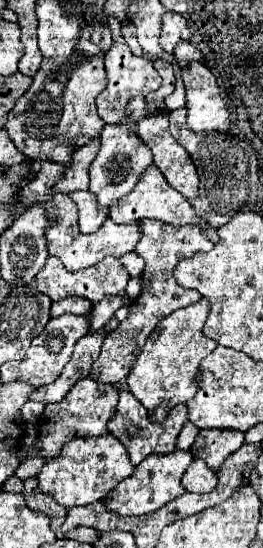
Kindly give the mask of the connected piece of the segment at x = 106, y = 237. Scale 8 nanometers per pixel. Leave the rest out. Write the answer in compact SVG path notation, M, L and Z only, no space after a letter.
M57 192L47 204L45 204L45 214L49 216L49 226L45 228L45 238L47 238L47 250L51 256L57 256L63 266L69 272L75 270L83 270L89 268L97 262L101 262L106 256L123 256L127 252L133 252L135 244L141 238L141 228L139 224L127 224L127 226L119 226L115 222L111 222L111 218L103 224L101 230L97 230L95 234L81 234L77 228L77 206L75 202L67 196Z

